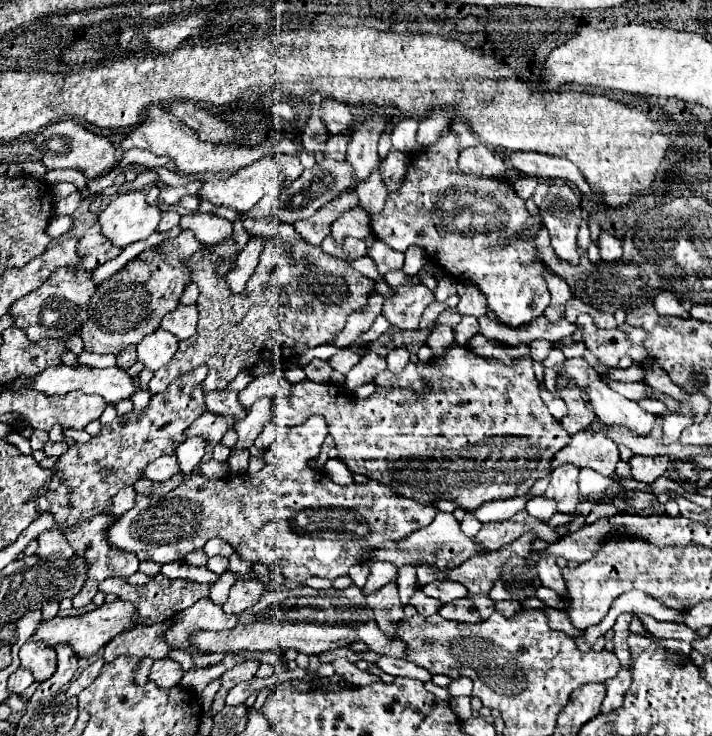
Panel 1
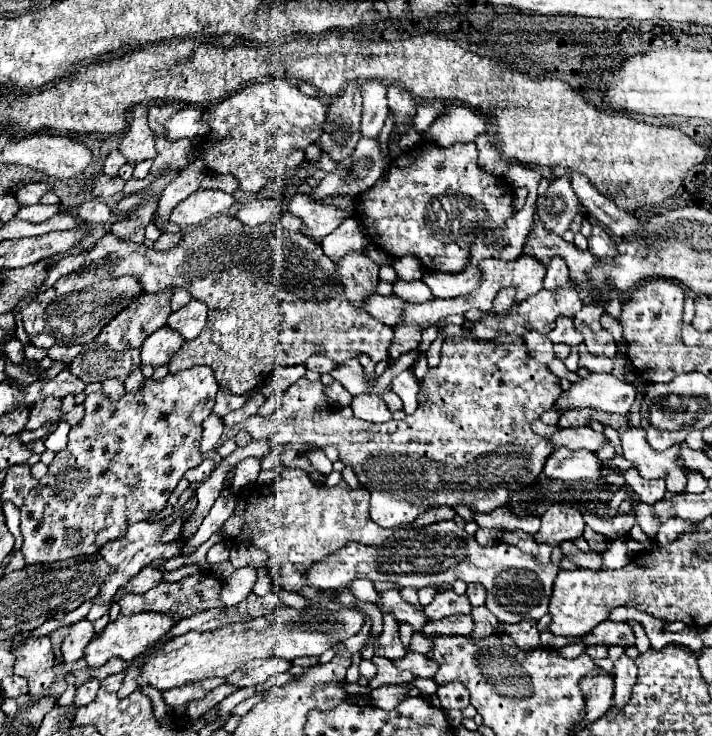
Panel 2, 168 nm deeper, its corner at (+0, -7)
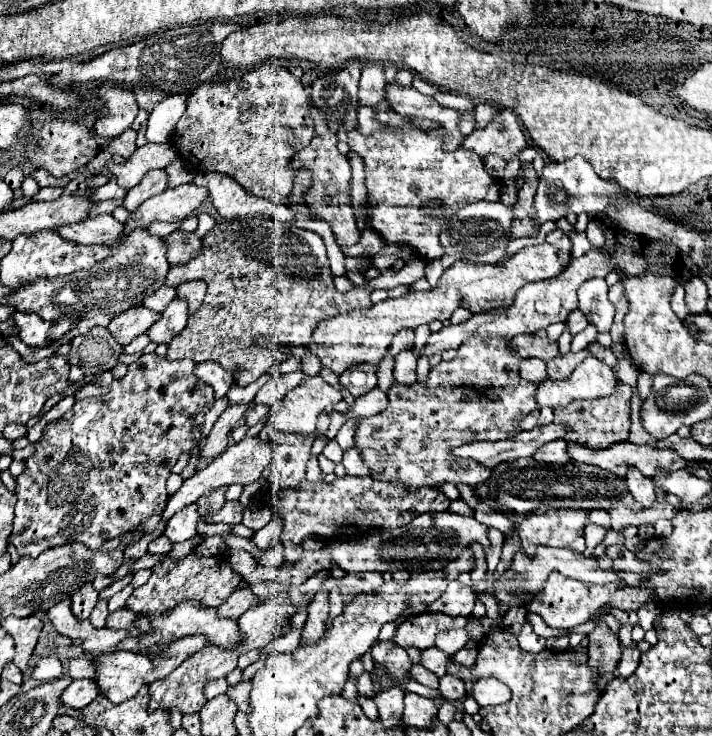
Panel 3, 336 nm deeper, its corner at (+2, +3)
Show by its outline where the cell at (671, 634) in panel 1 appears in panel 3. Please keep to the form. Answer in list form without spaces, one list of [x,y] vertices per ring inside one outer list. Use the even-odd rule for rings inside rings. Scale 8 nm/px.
[[[531,612],[528,613],[527,621],[529,621],[532,624],[534,632],[538,636],[543,638],[561,637],[567,634],[571,634],[570,630],[550,628],[545,624],[544,620],[538,614],[534,614]]]

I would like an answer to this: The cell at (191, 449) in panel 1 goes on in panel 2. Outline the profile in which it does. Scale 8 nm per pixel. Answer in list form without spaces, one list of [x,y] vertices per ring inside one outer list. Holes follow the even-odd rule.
[[[210,416],[204,420],[204,432],[202,432],[202,440],[200,440],[200,450],[202,452],[208,452],[208,450],[214,450],[218,438],[222,436],[224,432],[224,424],[218,416]]]

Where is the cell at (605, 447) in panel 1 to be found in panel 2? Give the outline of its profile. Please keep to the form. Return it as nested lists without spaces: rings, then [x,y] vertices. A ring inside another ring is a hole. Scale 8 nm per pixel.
[[[556,448],[544,464],[544,474],[552,480],[600,480],[602,462],[590,450],[570,450]]]

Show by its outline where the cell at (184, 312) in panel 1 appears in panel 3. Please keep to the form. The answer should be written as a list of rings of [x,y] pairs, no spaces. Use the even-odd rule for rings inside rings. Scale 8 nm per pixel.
[[[190,280],[190,282],[182,282],[176,288],[178,296],[184,298],[188,302],[188,310],[190,314],[194,314],[200,308],[200,302],[206,296],[206,282],[204,280]]]

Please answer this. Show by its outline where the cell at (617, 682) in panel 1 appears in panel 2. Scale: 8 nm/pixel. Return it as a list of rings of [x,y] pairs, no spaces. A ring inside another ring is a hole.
[[[622,654],[616,660],[614,666],[614,708],[624,708],[626,702],[630,700],[632,694],[632,684],[634,684],[634,676],[636,676],[636,664],[632,658],[628,658],[626,654]]]

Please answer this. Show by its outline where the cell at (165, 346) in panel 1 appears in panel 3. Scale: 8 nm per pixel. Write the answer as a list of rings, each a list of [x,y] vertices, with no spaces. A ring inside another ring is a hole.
[[[174,298],[164,310],[160,320],[148,330],[148,336],[156,344],[168,344],[176,334],[184,330],[188,322],[188,306],[182,298]]]

